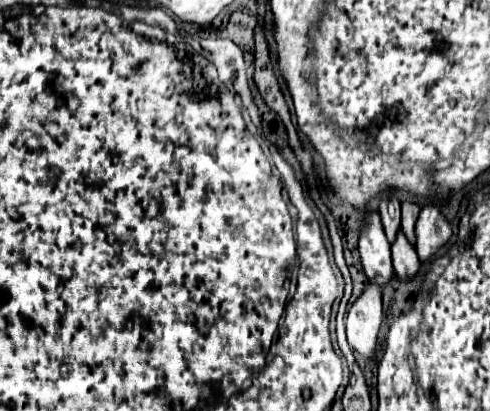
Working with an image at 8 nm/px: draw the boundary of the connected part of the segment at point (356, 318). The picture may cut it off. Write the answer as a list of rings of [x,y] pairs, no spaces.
[[[369,283],[347,315],[347,341],[365,359],[375,355],[381,319],[381,289]]]

